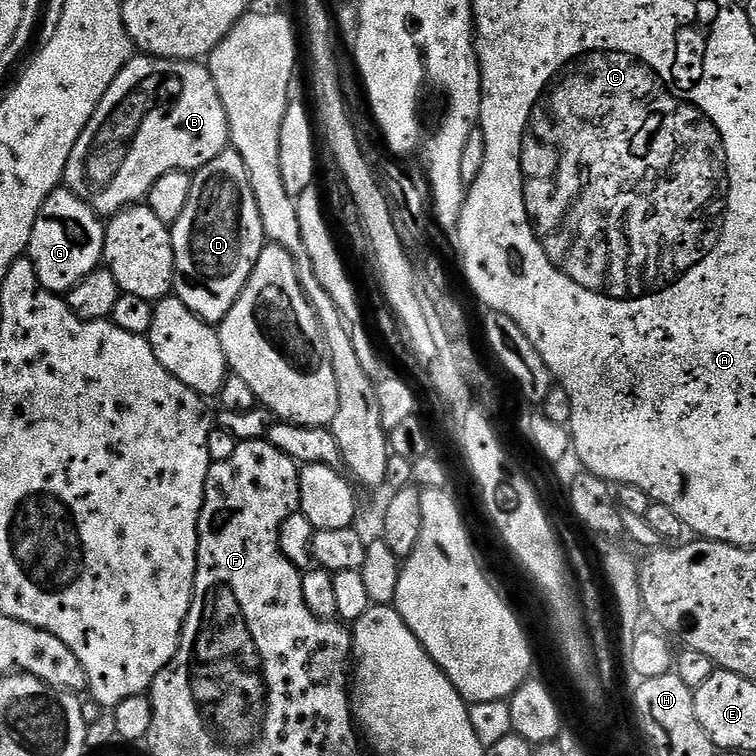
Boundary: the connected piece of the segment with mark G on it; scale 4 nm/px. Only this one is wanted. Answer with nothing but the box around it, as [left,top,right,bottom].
[26,186,104,294]

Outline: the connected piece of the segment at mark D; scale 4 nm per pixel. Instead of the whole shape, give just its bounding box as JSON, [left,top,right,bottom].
[171,149,266,326]

